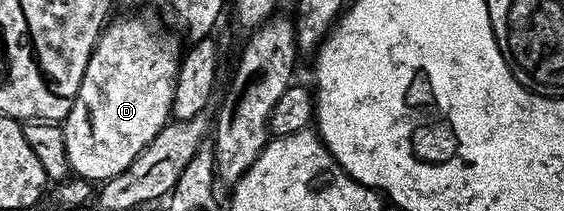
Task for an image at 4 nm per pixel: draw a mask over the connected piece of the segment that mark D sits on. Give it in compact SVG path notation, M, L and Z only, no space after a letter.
M132 16L129 20L114 20L115 19L101 31L98 42L92 48L90 58L86 62L86 70L82 74L82 82L78 86L78 94L76 95L74 106L70 110L70 114L64 121L62 121L68 167L77 177L79 177L79 179L87 180L89 182L103 182L111 178L114 174L126 170L126 166L130 166L130 162L134 162L134 158L138 158L138 154L142 154L144 147L162 131L165 124L169 123L172 115L174 86L176 85L176 79L178 78L178 72L180 70L182 44L180 48L180 40L174 33L163 32L163 30L160 29L159 22L151 20L148 16Z

